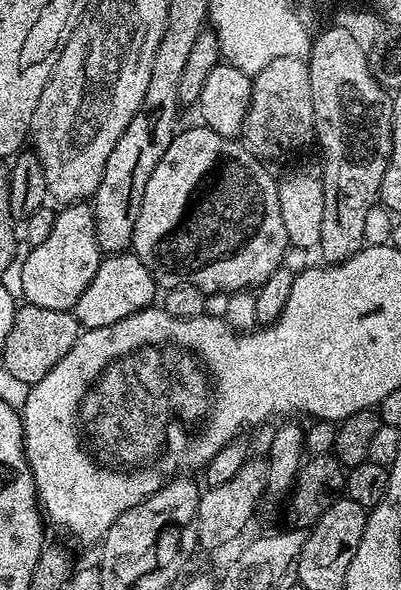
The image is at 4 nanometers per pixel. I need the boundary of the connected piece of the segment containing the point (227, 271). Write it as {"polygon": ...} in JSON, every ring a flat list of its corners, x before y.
{"polygon":[[198,125,198,127,188,128,187,131,179,130,175,134,164,157,160,157,156,169,152,169,152,177,148,177,148,186,144,188,144,201,140,205,140,217,136,217,132,244,133,254,137,255,140,262,150,270,150,275,159,288,169,289,185,285,200,289,207,296,218,292,235,293,234,291,242,291,245,287,257,288,276,268,283,266,285,259,282,258,285,257,286,249,288,250,291,244,289,237,286,236,281,217,279,184,266,172,266,167,267,164,251,151,247,151,241,142,221,136,208,126]]}

